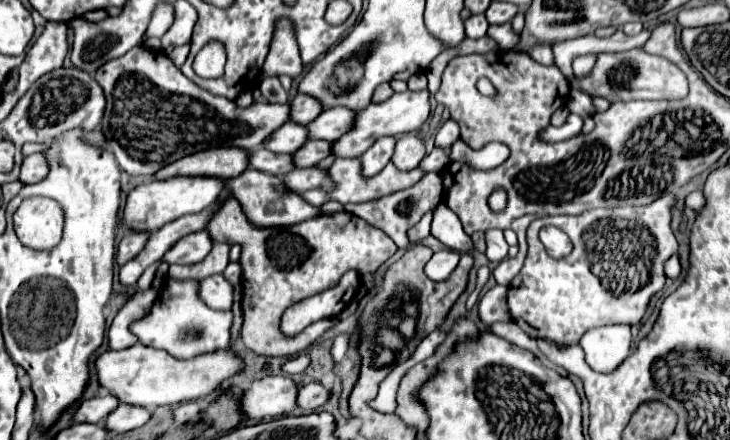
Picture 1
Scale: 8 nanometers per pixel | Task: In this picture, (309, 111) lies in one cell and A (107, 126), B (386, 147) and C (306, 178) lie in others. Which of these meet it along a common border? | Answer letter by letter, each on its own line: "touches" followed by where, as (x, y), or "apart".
A: touches (289, 111)
B: apart
C: apart

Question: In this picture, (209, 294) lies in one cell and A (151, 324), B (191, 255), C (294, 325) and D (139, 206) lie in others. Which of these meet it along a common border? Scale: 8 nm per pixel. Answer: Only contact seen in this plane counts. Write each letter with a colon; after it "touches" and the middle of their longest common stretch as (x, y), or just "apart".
A: touches (206, 304)
B: apart
C: apart
D: apart

